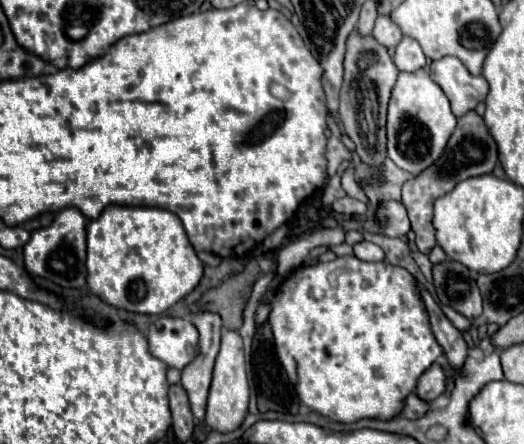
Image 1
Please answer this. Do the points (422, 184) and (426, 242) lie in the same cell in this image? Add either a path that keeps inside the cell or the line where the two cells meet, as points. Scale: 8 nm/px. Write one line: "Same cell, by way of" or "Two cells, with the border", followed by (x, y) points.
Same cell, by way of (422, 212)

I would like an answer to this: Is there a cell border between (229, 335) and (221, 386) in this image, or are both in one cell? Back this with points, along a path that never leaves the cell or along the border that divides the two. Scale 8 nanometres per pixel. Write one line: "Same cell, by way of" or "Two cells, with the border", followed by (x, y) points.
Same cell, by way of (220, 385)

